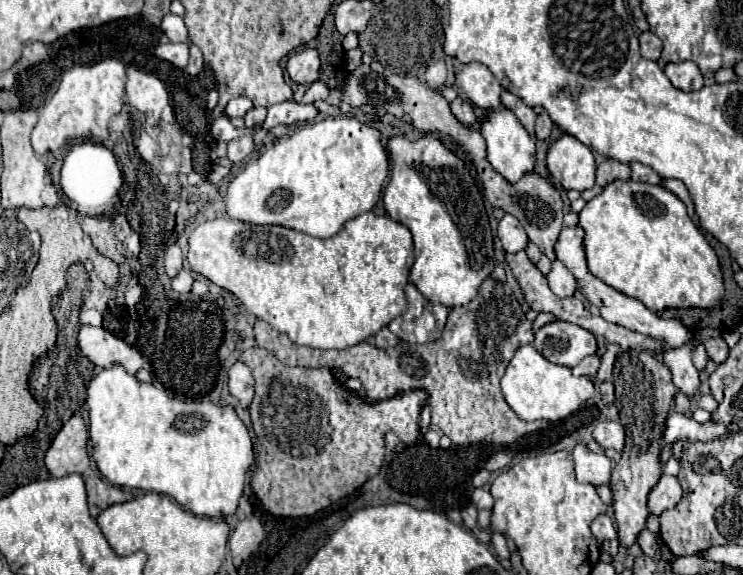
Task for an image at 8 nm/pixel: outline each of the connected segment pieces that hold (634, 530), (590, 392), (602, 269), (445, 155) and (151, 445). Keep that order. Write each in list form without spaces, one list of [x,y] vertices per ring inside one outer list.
[[[630,350],[618,356],[616,366],[620,376],[616,374],[616,408],[620,410],[620,424],[626,428],[626,446],[622,450],[620,462],[612,470],[612,494],[614,494],[614,512],[618,522],[618,538],[622,546],[632,546],[636,542],[638,532],[646,526],[648,518],[648,492],[656,486],[662,464],[660,464],[660,440],[662,428],[666,428],[666,416],[670,414],[670,406],[674,402],[676,388],[672,384],[670,370],[650,352]]]
[[[532,344],[520,346],[502,376],[502,394],[522,420],[562,420],[594,396],[594,384],[586,376],[572,376],[570,368],[548,362]]]
[[[614,180],[580,212],[580,226],[586,232],[584,250],[590,272],[618,292],[640,300],[652,312],[666,308],[716,308],[720,304],[724,284],[718,256],[688,216],[684,202],[670,190],[634,180]]]
[[[426,134],[418,140],[390,138],[392,176],[384,188],[384,206],[392,220],[406,224],[414,236],[410,282],[432,304],[456,308],[468,304],[482,280],[494,270],[494,248],[484,198],[466,164],[440,140]]]
[[[112,366],[96,374],[88,386],[86,402],[90,406],[92,458],[100,474],[110,484],[166,494],[196,516],[220,518],[236,512],[238,498],[244,490],[246,472],[254,464],[254,448],[248,428],[238,418],[234,406],[178,400],[152,384],[140,382],[122,366]]]

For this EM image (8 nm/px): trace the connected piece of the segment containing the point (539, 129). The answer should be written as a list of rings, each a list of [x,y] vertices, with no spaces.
[[[540,112],[536,118],[536,138],[538,140],[546,140],[552,132],[552,120],[546,112]]]

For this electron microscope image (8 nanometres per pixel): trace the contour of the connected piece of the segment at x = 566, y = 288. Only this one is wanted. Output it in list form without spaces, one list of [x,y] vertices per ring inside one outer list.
[[[560,260],[552,262],[552,268],[546,274],[546,280],[548,280],[548,284],[550,284],[550,288],[554,290],[556,296],[566,298],[566,296],[572,296],[574,290],[576,290],[574,276],[568,272],[568,268]]]

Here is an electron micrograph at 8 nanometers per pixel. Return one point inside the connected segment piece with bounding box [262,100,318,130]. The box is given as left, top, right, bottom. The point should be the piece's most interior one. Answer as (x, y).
(287, 112)

